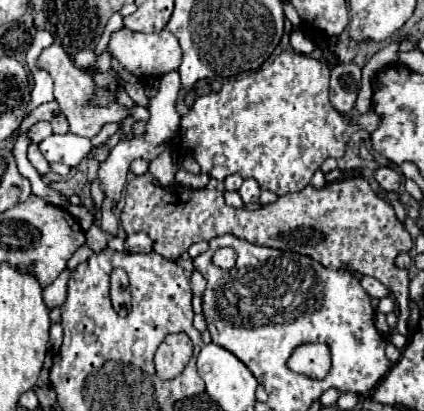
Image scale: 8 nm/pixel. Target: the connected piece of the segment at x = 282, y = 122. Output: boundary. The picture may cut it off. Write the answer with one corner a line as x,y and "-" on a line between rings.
281,52
277,58
266,61
255,74
251,76
245,76
245,78
239,78
239,80
233,80
233,82
225,82
223,88
219,92
211,92
207,96
201,96
195,100
193,108
189,110
187,116
181,118
181,126
179,126
179,152
189,152
201,166
203,172
207,172
209,176
217,178
217,180
225,180
225,176
229,174
241,174
243,178
255,178
261,186
261,190
271,190
275,192
277,196
283,196
283,194
289,194
289,192
299,192
303,190
313,174
321,168
321,164
327,160
327,158
341,158
345,154
345,146
349,142
349,136
353,134
353,126
349,122
347,116
341,116
329,102
329,68
325,62
321,60
315,60
311,56
305,56
305,54
297,54
297,52

